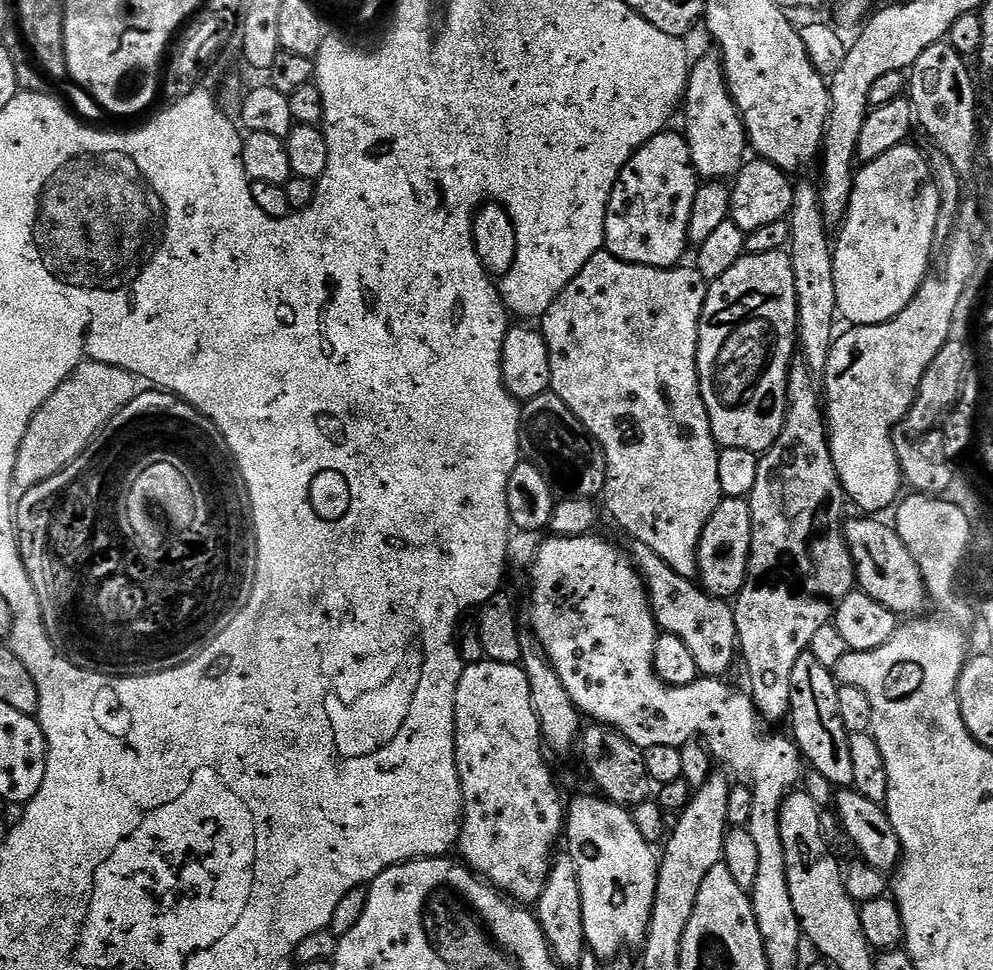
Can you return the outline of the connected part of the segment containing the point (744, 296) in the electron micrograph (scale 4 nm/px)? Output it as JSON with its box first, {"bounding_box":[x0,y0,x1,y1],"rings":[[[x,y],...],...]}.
{"bounding_box":[696,251,798,454],"rings":[[[787,251],[771,252],[770,254],[745,254],[738,262],[734,262],[734,266],[730,266],[730,270],[726,270],[726,274],[722,274],[722,278],[711,281],[700,319],[696,369],[700,375],[702,402],[706,406],[706,414],[710,418],[712,433],[720,448],[737,448],[738,450],[750,450],[757,454],[763,454],[774,446],[778,434],[782,434],[782,426],[786,418],[786,410],[788,409],[788,397],[785,395],[786,385],[790,375],[790,365],[793,363],[792,351],[795,353],[797,348],[798,329],[796,326],[794,266],[792,265],[792,257]]]}

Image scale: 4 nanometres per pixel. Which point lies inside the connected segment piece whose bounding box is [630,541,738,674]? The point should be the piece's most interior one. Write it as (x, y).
(707, 626)

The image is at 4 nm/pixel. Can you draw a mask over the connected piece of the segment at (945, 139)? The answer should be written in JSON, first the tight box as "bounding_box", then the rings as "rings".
{"bounding_box":[906,43,976,178],"rings":[[[948,43],[930,46],[912,64],[906,92],[919,127],[924,127],[934,148],[950,158],[954,170],[967,178],[976,168],[976,88],[964,64],[965,57],[959,56]]]}

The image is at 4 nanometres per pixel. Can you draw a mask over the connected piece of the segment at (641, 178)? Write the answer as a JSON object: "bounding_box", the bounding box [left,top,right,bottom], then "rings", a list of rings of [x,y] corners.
{"bounding_box":[604,130,698,268],"rings":[[[665,130],[650,138],[626,162],[610,194],[604,248],[627,264],[674,268],[690,248],[688,227],[698,177],[690,158],[690,146],[679,131]]]}

